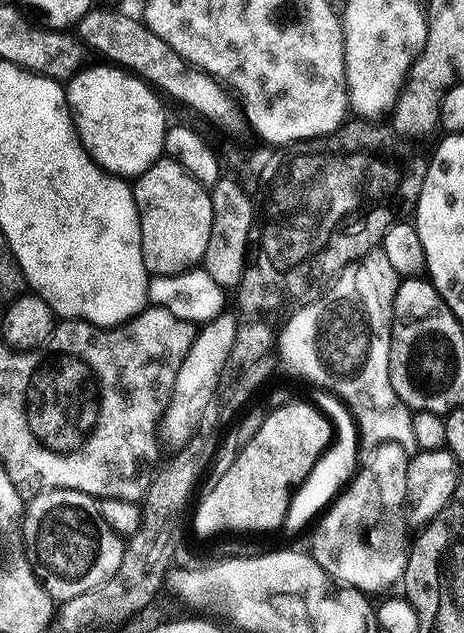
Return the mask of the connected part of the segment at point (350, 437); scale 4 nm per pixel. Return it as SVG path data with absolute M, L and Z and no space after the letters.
M315 388L310 395L311 402L328 416L333 426L333 440L329 448L314 465L314 469L306 477L306 481L292 495L291 503L284 518L285 532L298 533L309 522L309 525L331 504L341 489L351 480L358 469L360 459L359 431L351 411L335 394L323 388Z

